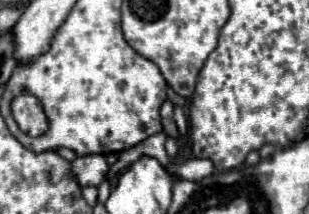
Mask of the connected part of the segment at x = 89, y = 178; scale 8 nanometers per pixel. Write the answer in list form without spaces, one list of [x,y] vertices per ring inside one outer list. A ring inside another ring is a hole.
[[[89,154],[89,156],[79,156],[71,162],[73,176],[81,186],[99,186],[109,170],[109,164],[105,156],[101,154]]]

